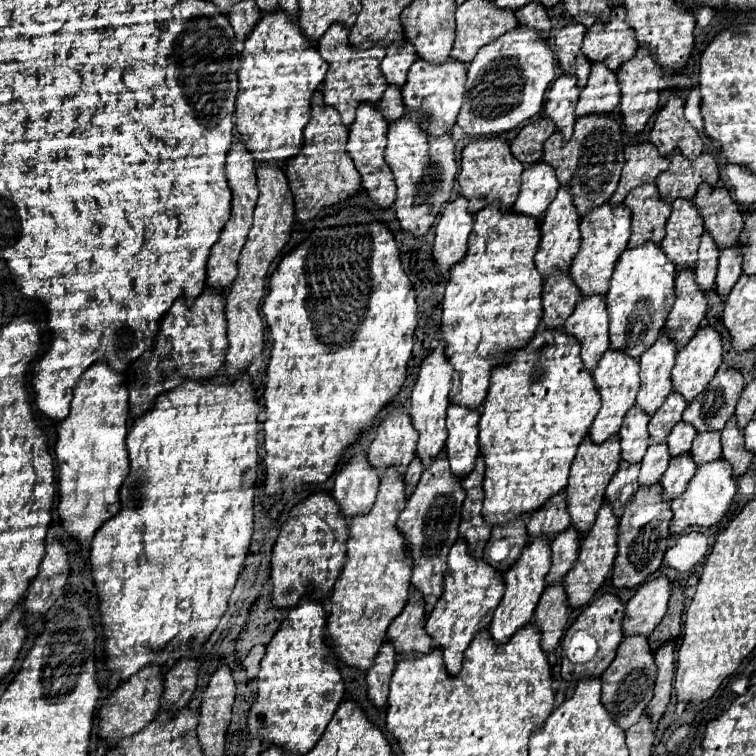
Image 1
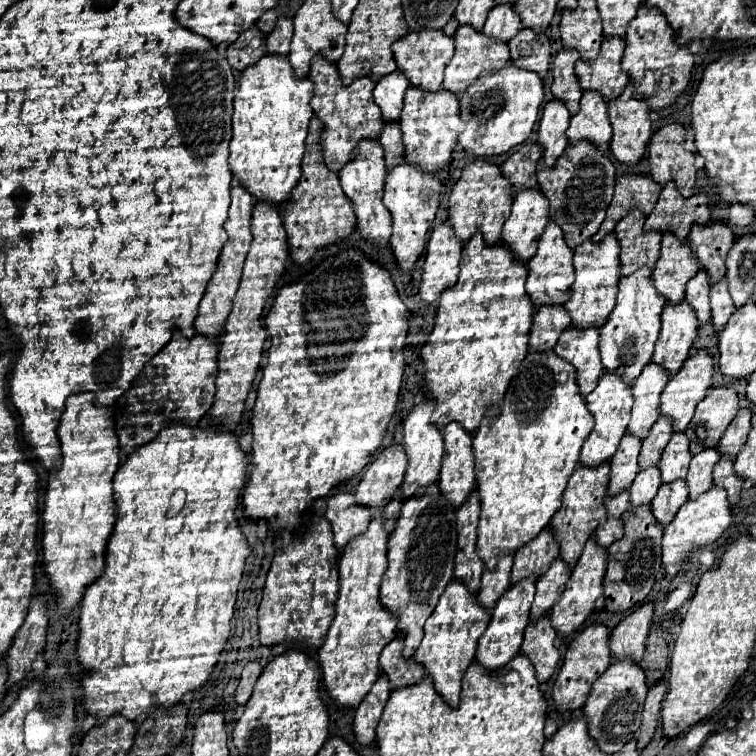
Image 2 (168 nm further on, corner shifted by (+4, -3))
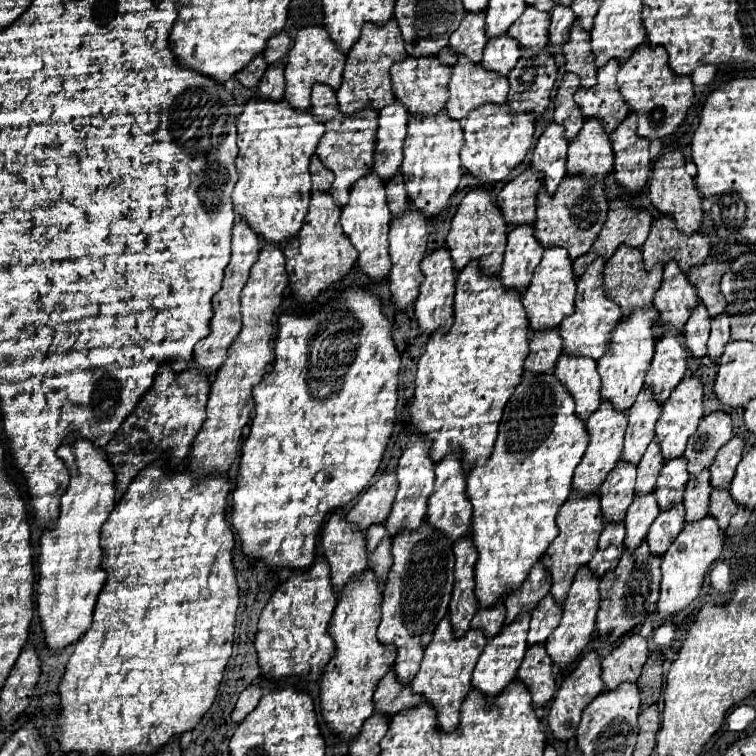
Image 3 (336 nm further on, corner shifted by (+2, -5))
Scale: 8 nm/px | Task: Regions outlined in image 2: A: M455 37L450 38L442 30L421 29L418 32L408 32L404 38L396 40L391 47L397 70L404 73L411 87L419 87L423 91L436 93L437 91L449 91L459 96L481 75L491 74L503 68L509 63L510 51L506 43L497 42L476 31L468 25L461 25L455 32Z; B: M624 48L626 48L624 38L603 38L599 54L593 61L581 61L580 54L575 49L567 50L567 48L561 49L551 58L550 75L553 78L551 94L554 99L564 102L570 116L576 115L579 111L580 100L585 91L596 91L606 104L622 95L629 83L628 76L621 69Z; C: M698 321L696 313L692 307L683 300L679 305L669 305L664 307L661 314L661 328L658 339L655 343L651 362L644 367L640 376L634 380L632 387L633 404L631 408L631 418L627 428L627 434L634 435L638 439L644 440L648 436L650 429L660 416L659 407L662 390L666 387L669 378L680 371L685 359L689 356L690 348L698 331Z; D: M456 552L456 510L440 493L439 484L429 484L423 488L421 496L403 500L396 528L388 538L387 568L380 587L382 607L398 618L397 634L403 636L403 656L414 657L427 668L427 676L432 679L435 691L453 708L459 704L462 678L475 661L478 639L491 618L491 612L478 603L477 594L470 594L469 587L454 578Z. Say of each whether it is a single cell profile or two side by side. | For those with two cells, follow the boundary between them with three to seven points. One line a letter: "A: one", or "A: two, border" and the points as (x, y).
A: two, border (453, 39), (453, 54), (444, 67), (440, 85), (441, 89)
B: two, border (579, 59), (574, 64), (573, 73), (583, 91)
C: two, border (650, 362), (658, 364), (669, 377)
D: two, border (453, 577), (446, 585), (432, 612), (425, 620), (422, 627), (422, 638), (414, 656)

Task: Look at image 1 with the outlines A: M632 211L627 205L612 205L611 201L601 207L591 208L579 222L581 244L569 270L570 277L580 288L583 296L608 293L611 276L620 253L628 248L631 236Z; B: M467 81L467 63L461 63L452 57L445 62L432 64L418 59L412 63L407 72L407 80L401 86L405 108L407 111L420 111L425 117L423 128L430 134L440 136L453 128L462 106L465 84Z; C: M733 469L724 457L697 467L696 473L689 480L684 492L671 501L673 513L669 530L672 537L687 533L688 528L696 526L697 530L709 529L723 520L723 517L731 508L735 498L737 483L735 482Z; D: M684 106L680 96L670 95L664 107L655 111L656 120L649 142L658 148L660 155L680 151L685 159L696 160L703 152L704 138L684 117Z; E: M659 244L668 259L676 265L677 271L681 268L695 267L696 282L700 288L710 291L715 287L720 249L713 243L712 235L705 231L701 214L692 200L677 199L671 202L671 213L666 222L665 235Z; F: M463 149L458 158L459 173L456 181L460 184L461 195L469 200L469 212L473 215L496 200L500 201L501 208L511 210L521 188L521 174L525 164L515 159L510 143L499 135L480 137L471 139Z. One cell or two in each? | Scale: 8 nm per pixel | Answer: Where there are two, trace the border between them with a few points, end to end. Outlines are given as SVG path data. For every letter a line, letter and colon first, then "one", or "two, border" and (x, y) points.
A: one
B: one
C: one
D: one
E: two, border (705, 231), (699, 236), (695, 266)
F: one

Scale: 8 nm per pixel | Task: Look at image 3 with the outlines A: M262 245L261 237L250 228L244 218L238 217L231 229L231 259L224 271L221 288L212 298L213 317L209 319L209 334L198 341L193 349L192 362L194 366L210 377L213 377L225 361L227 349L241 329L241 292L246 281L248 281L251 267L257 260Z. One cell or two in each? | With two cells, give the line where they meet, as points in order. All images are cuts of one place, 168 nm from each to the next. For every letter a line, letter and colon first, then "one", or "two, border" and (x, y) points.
A: one

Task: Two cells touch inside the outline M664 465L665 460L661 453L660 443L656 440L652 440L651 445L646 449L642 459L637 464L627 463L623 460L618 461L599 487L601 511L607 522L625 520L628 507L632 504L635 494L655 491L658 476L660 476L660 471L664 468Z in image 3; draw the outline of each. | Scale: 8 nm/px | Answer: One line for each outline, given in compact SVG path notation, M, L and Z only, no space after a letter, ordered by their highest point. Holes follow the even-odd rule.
M652 440L642 459L637 463L635 494L655 491L658 476L660 476L660 471L664 468L664 465L665 460L661 453L660 443Z
M620 460L599 487L601 511L607 522L623 521L634 500L637 464Z

